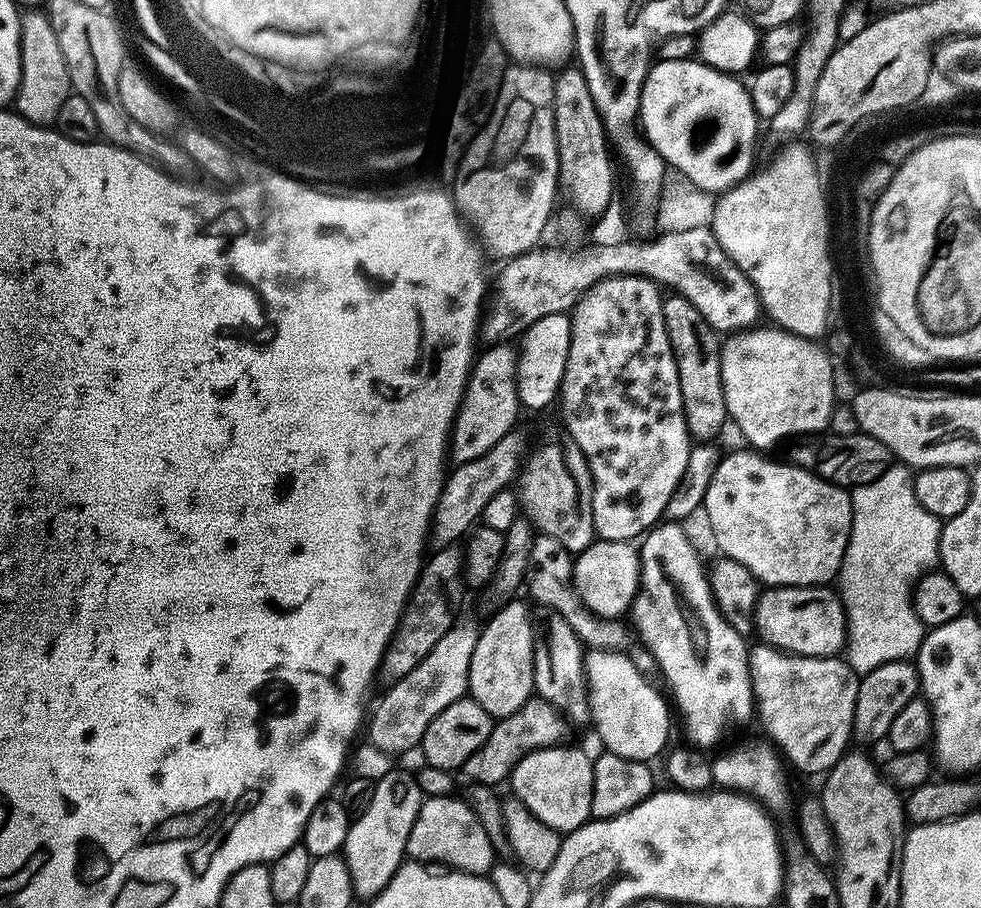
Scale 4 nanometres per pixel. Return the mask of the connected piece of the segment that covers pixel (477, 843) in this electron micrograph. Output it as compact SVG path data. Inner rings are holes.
M432 796L429 800L427 797L421 803L420 812L416 816L414 826L410 830L410 838L406 842L406 853L413 861L427 862L429 865L445 864L443 866L445 869L469 872L471 876L484 876L491 873L494 867L494 853L488 831L481 826L480 819L463 799L451 800L448 796Z

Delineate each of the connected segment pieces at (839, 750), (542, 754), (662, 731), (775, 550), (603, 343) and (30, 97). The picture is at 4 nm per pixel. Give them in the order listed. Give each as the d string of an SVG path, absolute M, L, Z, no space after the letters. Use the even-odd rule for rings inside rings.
M759 646L752 648L748 654L748 669L752 675L752 694L754 697L754 712L760 716L760 724L768 731L768 736L773 745L782 753L783 759L794 767L801 768L804 772L827 773L840 760L840 757L849 751L850 741L852 740L852 719L854 718L854 702L858 698L858 686L861 677L848 665L847 659L837 658L836 656L798 656L789 654L781 649L771 646Z
M553 746L526 754L512 770L510 785L520 800L542 822L561 834L573 832L592 816L592 761L580 748Z
M593 647L591 651L584 657L584 679L587 681L588 687L588 706L590 709L590 720L591 723L596 723L596 732L604 739L604 748L609 752L613 752L616 756L622 758L630 758L631 760L642 760L645 762L652 762L652 759L659 754L664 748L664 743L668 740L668 708L664 705L664 700L655 692L654 689L648 685L648 680L643 676L642 673L636 669L636 664L628 656L623 656L623 651L620 650L609 650L603 647Z
M756 450L748 452L732 452L721 459L720 464L713 474L713 478L707 484L705 496L702 503L702 512L708 515L708 524L712 527L712 536L716 544L721 548L723 555L730 560L742 562L752 573L756 575L757 581L768 586L824 586L837 579L840 563L844 560L844 552L848 548L848 536L852 533L852 497L849 489L839 488L830 482L826 482L815 471L807 468L798 468L791 462L779 464L776 460L767 460L767 455Z
M609 275L597 281L587 292L581 296L574 311L571 313L572 337L570 350L566 358L566 370L560 383L558 404L564 407L564 424L568 427L567 435L577 444L578 449L585 455L588 469L592 475L592 527L595 535L601 540L635 541L643 537L650 529L654 528L665 515L672 497L681 487L684 480L684 471L690 449L690 437L686 418L684 417L684 403L682 390L678 378L678 366L670 346L670 338L664 321L664 302L662 299L661 285L655 280L636 275Z
M28 10L20 17L20 88L16 91L14 108L18 115L32 124L41 126L55 125L58 110L62 110L62 102L72 92L70 74L66 70L66 58L62 58L62 50L58 46L58 34L54 34L54 26L47 15Z

